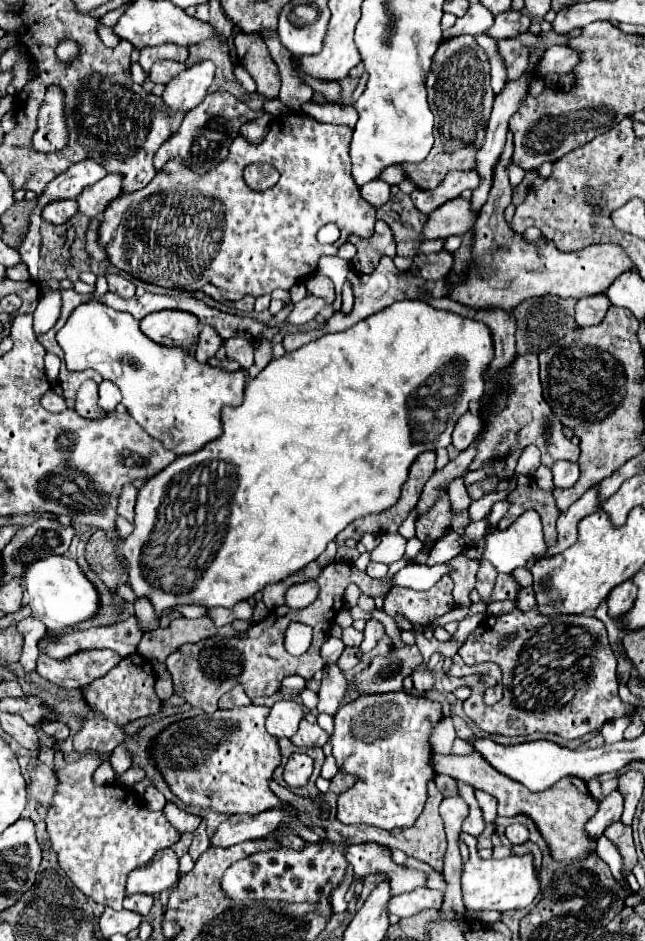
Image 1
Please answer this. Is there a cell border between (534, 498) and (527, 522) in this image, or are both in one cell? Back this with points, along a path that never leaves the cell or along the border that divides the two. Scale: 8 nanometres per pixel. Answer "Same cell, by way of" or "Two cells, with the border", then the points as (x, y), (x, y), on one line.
Two cells, with the border (504, 529), (507, 529), (525, 510), (532, 508), (541, 515), (541, 520), (544, 528), (544, 539), (548, 548)

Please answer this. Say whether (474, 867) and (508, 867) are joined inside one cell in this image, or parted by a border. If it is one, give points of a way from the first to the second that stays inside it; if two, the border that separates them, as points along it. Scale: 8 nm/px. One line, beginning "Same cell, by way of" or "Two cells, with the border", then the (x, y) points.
Same cell, by way of (489, 875)

